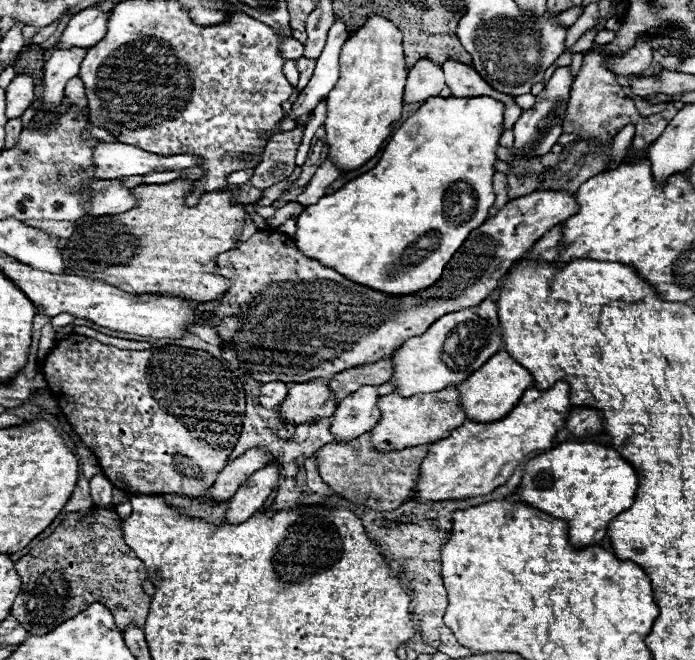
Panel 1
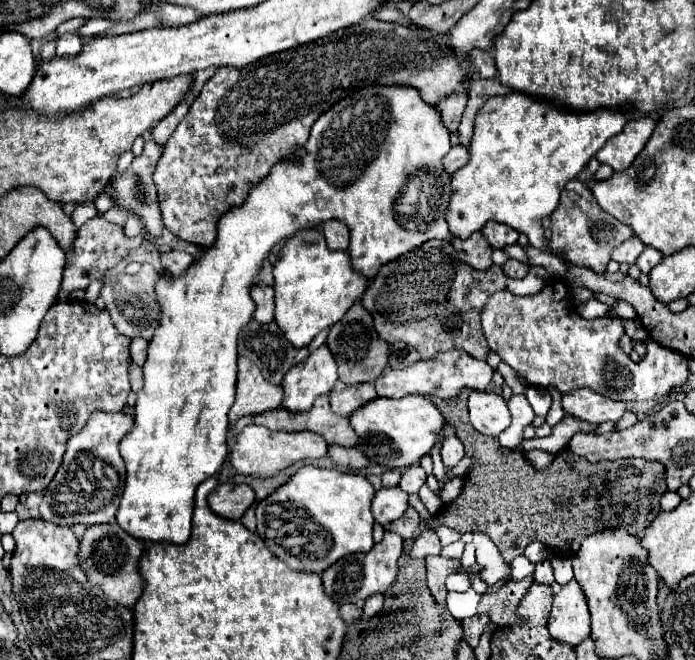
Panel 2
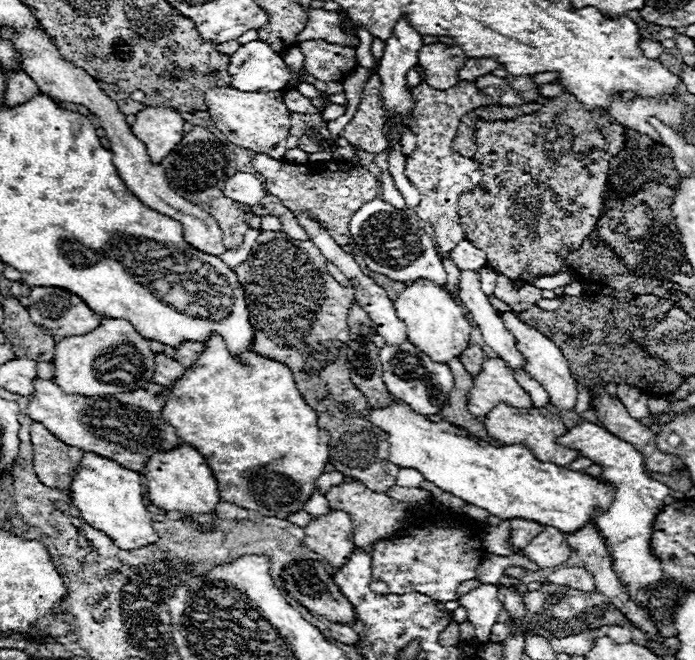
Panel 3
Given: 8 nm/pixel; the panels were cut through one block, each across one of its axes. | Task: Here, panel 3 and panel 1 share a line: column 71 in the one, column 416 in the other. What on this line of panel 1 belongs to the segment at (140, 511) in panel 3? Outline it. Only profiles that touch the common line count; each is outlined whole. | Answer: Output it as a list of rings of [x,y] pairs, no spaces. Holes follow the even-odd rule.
[[[556,382],[548,390],[528,388],[520,402],[508,416],[496,422],[466,420],[460,428],[440,442],[430,446],[426,460],[420,466],[420,480],[416,484],[416,498],[428,500],[462,500],[474,496],[486,496],[502,486],[514,472],[514,468],[534,450],[548,450],[552,438],[564,426],[570,412],[570,388],[568,382]]]

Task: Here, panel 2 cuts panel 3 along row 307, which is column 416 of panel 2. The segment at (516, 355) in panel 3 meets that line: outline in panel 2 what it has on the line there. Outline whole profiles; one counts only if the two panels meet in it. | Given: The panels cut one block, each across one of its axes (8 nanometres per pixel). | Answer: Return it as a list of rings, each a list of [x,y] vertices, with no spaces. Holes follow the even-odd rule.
[[[408,466],[404,472],[402,472],[402,478],[400,478],[400,488],[404,492],[418,492],[420,486],[426,482],[426,472],[422,466]]]

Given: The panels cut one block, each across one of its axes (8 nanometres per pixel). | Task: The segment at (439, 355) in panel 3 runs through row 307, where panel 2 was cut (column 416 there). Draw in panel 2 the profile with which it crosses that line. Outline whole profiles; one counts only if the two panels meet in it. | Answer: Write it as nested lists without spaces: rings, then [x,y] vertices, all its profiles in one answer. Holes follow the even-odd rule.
[[[404,396],[404,398],[374,398],[360,406],[356,412],[350,414],[350,426],[358,436],[358,448],[370,462],[398,468],[418,464],[424,454],[436,442],[436,434],[444,428],[446,420],[442,418],[440,410],[430,402],[428,396]]]

